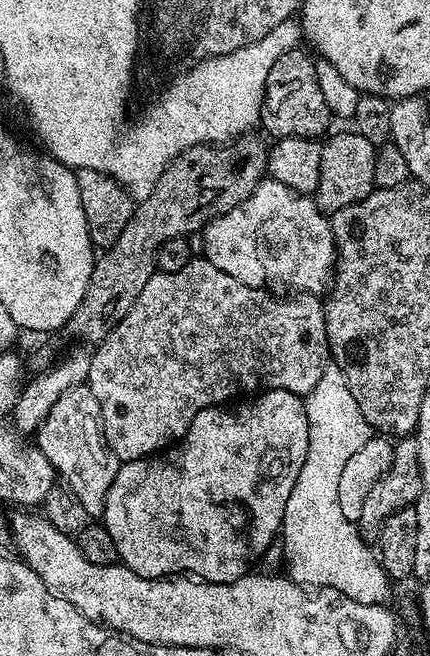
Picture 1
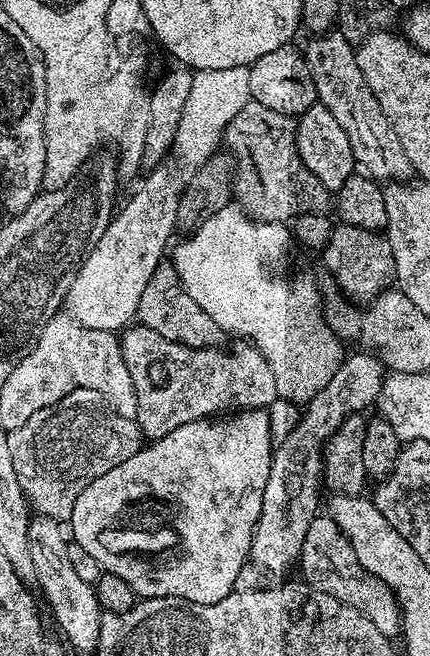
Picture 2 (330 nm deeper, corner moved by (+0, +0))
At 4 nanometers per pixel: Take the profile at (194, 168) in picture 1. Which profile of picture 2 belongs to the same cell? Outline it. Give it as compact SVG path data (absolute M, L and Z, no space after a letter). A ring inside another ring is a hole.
M249 100L234 118L230 118L230 126L226 126L223 147L238 158L236 180L232 183L235 203L244 207L244 216L260 220L264 224L282 224L293 218L311 212L327 213L330 208L330 193L310 170L306 170L306 162L298 154L296 145L296 120L286 114L278 114L262 106L257 100Z

